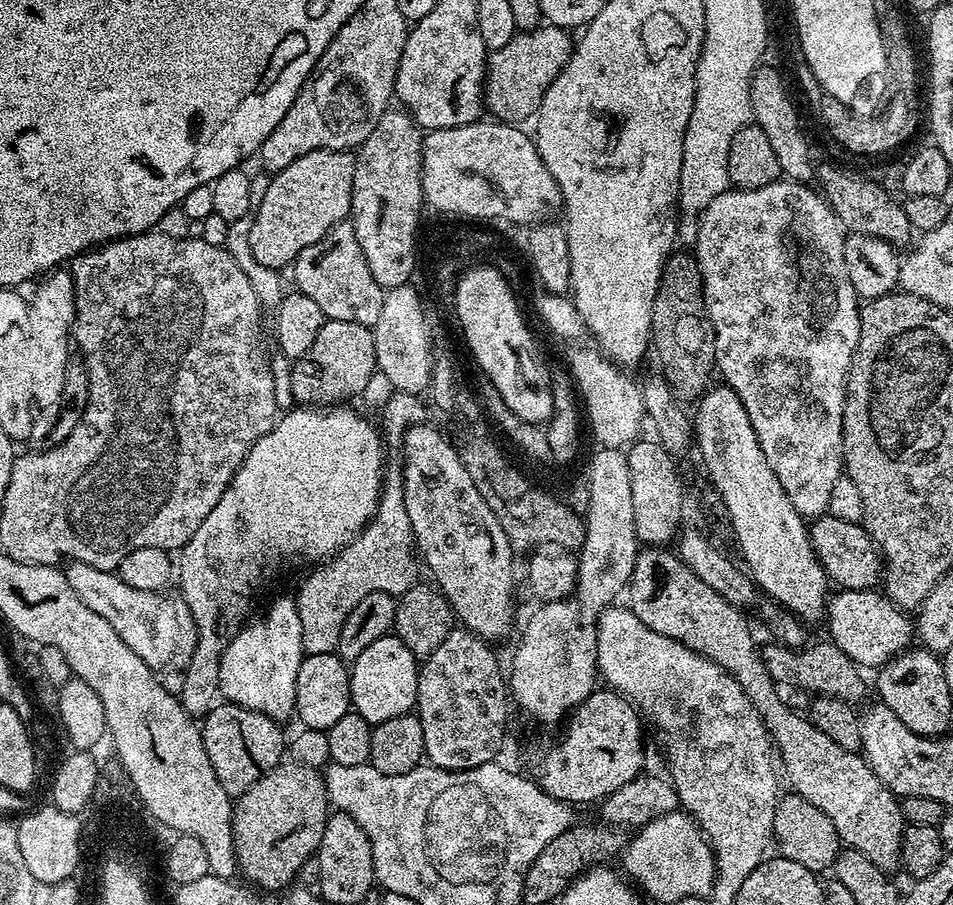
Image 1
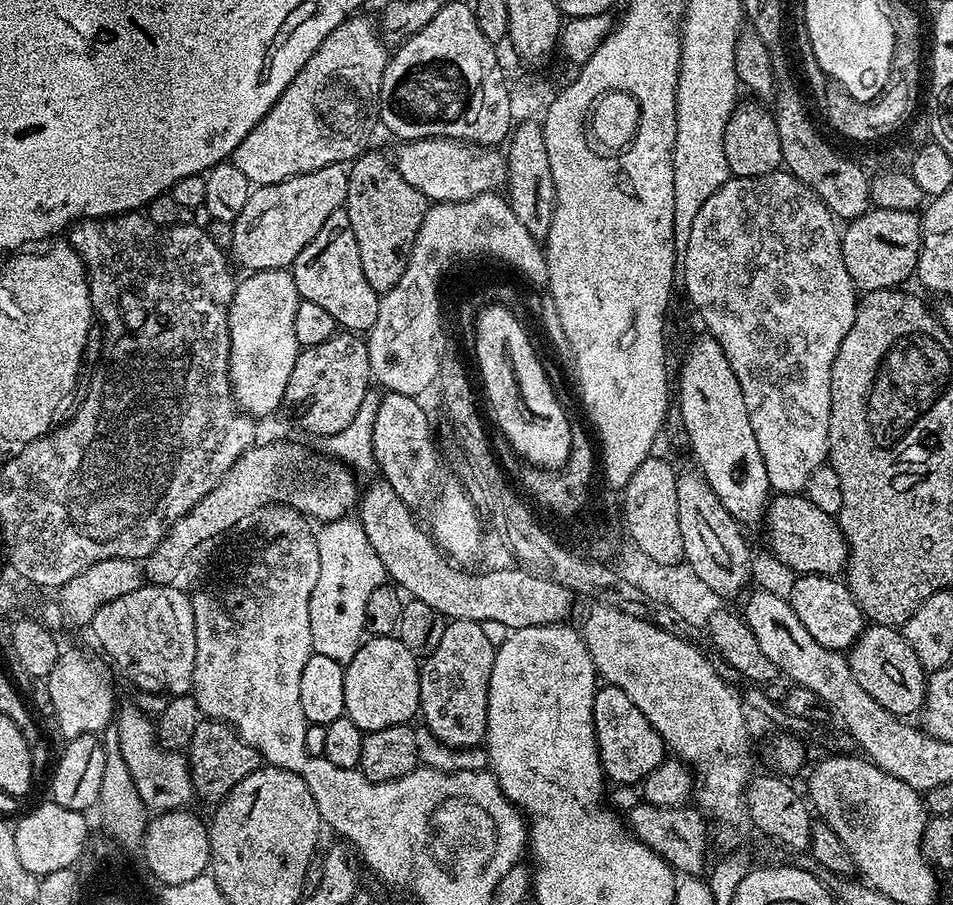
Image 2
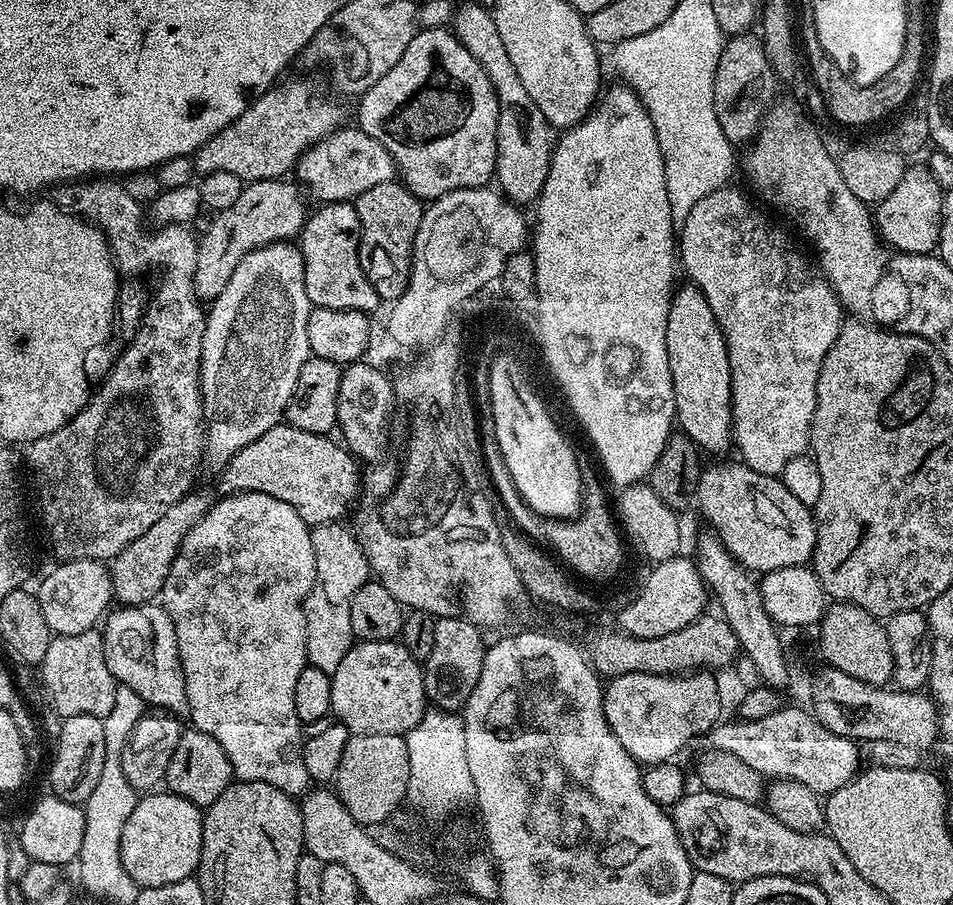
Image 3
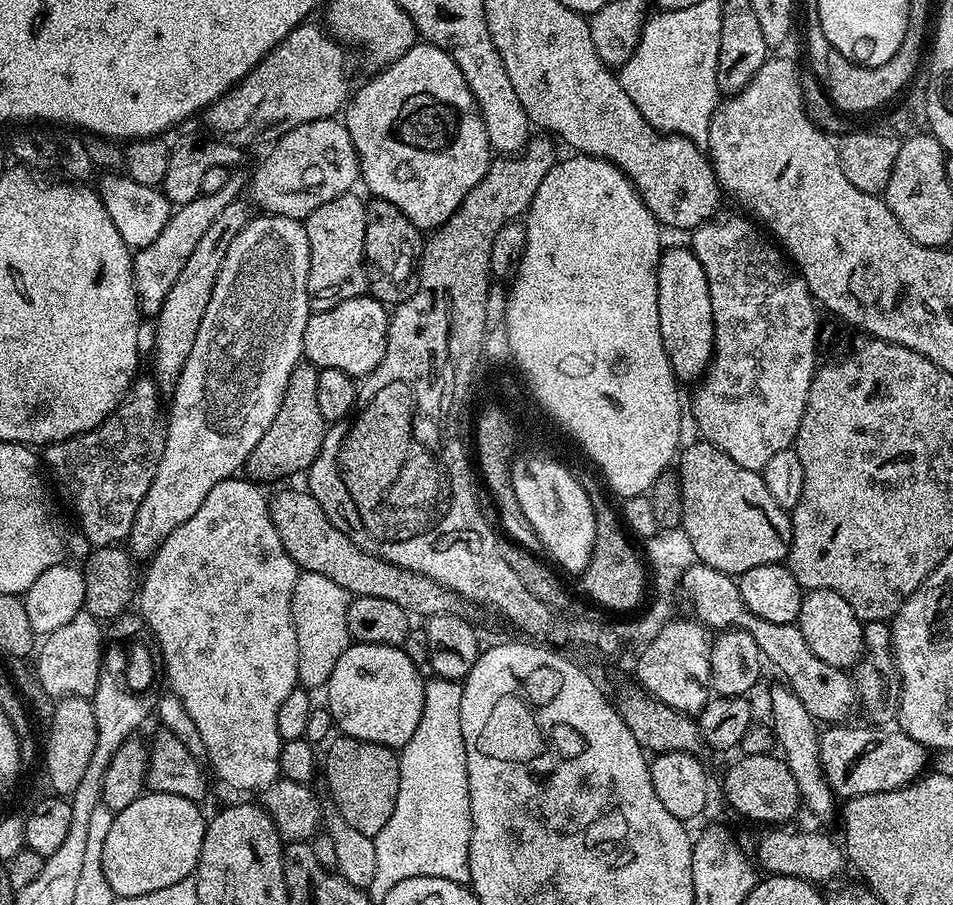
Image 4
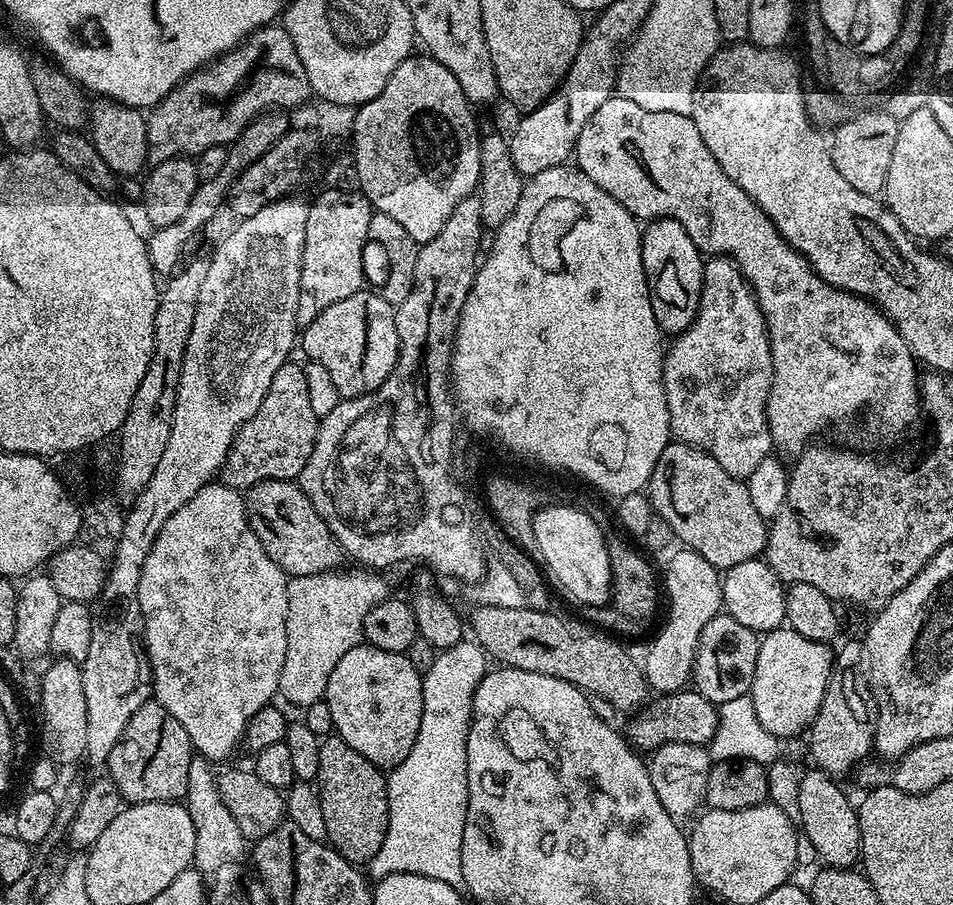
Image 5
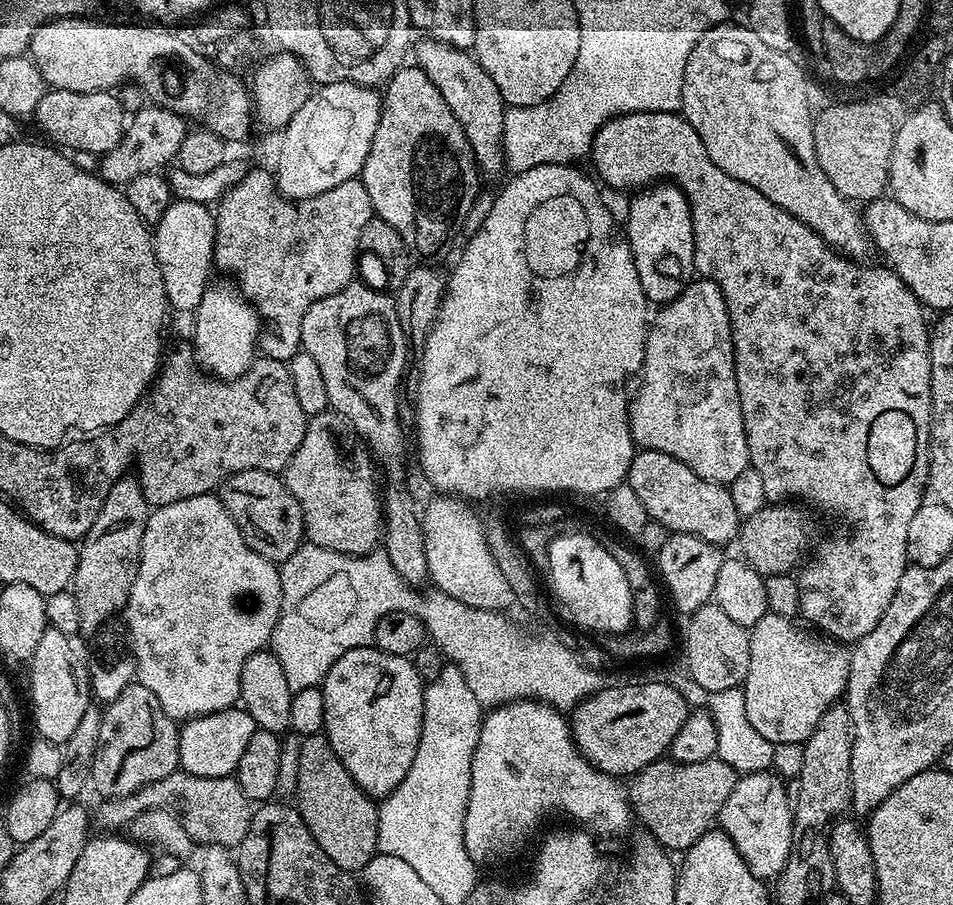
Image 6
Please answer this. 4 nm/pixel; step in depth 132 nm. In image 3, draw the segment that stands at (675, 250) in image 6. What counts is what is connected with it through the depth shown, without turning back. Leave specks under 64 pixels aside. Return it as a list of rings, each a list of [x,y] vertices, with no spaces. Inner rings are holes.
[[[684,282],[672,293],[666,318],[666,354],[670,358],[679,431],[685,432],[705,453],[731,449],[734,441],[730,358],[710,302],[706,302],[702,290],[691,282]]]

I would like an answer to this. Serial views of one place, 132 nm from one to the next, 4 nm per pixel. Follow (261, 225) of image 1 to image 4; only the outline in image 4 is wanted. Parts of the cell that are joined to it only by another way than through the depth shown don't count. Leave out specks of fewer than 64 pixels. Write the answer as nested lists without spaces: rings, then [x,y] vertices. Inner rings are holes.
[[[237,198],[207,227],[206,234],[199,239],[197,246],[190,253],[190,258],[186,258],[181,274],[175,279],[174,286],[170,288],[165,298],[165,304],[154,317],[156,349],[152,352],[150,376],[161,389],[175,389],[178,378],[182,374],[182,366],[186,366],[186,358],[194,347],[194,338],[198,338],[198,326],[202,322],[202,314],[206,314],[206,306],[210,306],[210,294],[214,290],[218,270],[222,270],[222,258],[226,258],[226,250],[230,250],[230,242],[234,242],[236,235],[249,222],[249,205],[245,204],[243,199]]]

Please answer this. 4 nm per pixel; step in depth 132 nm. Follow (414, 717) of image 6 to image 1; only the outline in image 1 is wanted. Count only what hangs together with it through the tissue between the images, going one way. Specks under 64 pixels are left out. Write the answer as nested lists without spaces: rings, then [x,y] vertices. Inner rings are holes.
[[[395,634],[378,638],[378,642],[366,646],[366,650],[362,650],[362,654],[351,661],[348,678],[352,691],[351,707],[373,726],[390,718],[407,716],[416,707],[419,673],[418,657],[406,650],[406,646]]]

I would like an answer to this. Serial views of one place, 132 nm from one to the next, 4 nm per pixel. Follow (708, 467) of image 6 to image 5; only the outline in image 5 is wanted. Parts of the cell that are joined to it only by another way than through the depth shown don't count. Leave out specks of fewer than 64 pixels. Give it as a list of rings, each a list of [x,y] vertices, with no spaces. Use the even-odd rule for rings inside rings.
[[[727,256],[704,261],[704,285],[692,325],[664,353],[664,389],[672,436],[714,458],[731,476],[747,478],[772,451],[766,402],[772,385],[768,327],[752,287]]]

